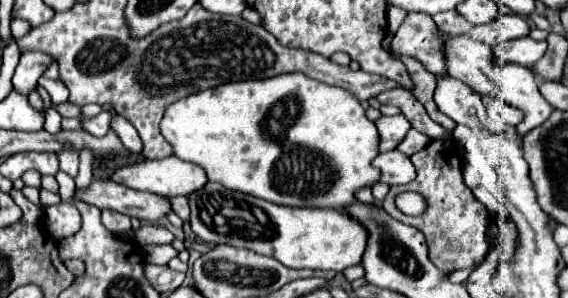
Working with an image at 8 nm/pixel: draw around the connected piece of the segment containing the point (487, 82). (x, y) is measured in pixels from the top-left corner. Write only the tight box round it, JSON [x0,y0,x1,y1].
[436,27,552,137]

